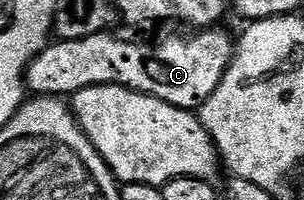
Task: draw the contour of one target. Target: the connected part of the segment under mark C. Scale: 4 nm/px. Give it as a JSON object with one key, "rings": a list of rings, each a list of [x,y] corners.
{"rings":[[[206,27],[201,31],[190,31],[187,37],[166,37],[155,49],[149,49],[146,45],[137,45],[134,41],[121,41],[114,31],[103,31],[96,35],[88,35],[88,39],[55,40],[47,44],[26,68],[24,80],[29,92],[40,97],[66,95],[62,93],[73,95],[93,85],[119,84],[128,89],[135,89],[137,93],[158,97],[181,109],[198,111],[216,91],[216,87],[220,87],[220,79],[224,79],[228,71],[230,61],[234,58],[235,48],[235,38],[233,36],[230,38],[222,27]]]}

